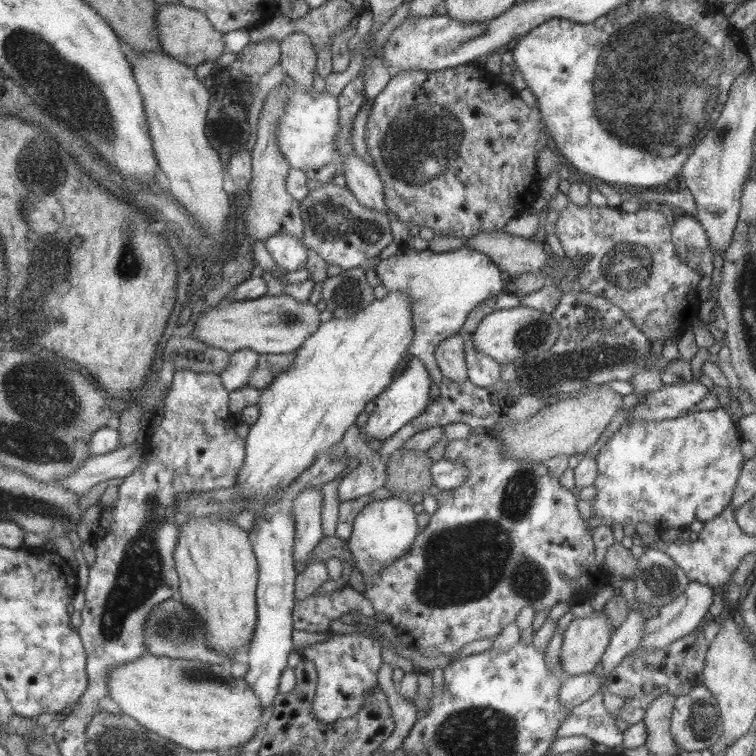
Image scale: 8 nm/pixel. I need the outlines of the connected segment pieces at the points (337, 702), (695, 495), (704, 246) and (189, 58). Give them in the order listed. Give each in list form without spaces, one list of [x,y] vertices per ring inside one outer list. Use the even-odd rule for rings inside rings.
[[[361,633],[331,634],[327,640],[307,645],[301,650],[301,658],[313,662],[317,671],[312,713],[316,722],[329,724],[349,718],[365,703],[373,683],[378,682],[378,670],[382,666],[381,643],[365,638]]]
[[[715,407],[685,413],[674,419],[662,421],[631,421],[627,419],[619,430],[603,444],[595,457],[597,478],[593,480],[595,496],[591,500],[591,516],[600,519],[599,524],[611,528],[619,523],[635,526],[637,522],[647,522],[658,532],[685,527],[693,520],[701,523],[715,518],[731,502],[733,488],[741,467],[745,462],[740,452],[740,441],[735,429],[736,422],[725,412],[725,408]]]
[[[680,213],[670,226],[670,233],[671,242],[679,258],[701,275],[697,288],[698,300],[703,302],[709,295],[711,270],[717,264],[712,256],[713,251],[709,247],[705,229],[701,228],[701,224],[691,214]]]
[[[180,2],[156,4],[155,29],[163,52],[187,66],[215,62],[224,50],[223,33],[215,30],[201,11],[187,8]]]

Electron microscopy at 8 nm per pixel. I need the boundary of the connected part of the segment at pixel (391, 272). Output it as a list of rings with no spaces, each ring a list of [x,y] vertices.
[[[467,246],[449,252],[405,248],[387,259],[377,259],[372,270],[385,290],[407,293],[407,303],[412,309],[409,320],[412,320],[414,334],[406,354],[417,358],[426,367],[430,380],[436,385],[442,378],[434,358],[437,344],[460,331],[474,306],[503,293],[503,278],[498,266],[481,251]]]

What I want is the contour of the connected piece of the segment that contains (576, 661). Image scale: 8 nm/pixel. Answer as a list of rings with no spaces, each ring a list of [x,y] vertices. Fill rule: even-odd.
[[[593,610],[585,618],[573,618],[563,630],[559,668],[569,676],[592,671],[601,660],[611,634],[613,630],[602,610]]]

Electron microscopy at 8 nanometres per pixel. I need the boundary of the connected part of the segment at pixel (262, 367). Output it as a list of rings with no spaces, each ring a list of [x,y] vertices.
[[[296,352],[286,354],[259,354],[255,369],[250,372],[246,386],[261,391],[266,388],[281,371],[289,369]]]

